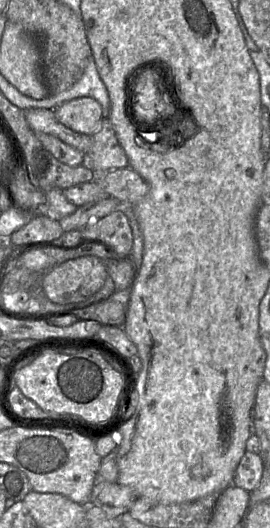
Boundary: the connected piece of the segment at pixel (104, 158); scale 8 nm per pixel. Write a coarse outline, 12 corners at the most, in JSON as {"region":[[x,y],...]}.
{"region":[[108,118],[83,164],[96,174],[128,166]]}

